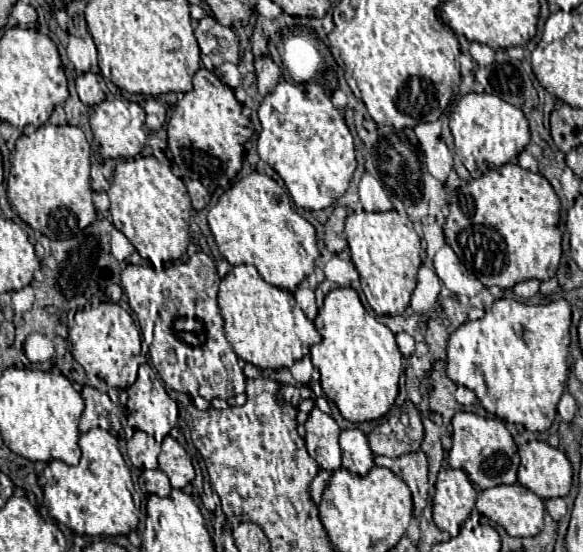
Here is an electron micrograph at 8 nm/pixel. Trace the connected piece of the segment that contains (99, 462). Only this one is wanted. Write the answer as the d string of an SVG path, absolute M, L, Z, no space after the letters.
M99 427L87 431L79 439L81 447L81 461L75 467L69 467L61 461L49 461L44 468L46 483L43 487L43 503L49 511L49 515L60 524L67 525L79 535L129 535L139 523L141 499L135 493L134 483L125 465L125 459L117 447L117 439Z

